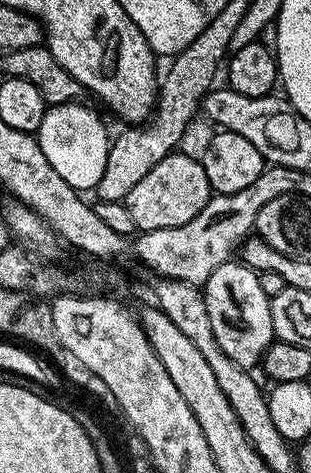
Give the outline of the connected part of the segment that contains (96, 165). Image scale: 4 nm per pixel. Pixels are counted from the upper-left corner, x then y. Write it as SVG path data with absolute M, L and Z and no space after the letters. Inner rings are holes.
M79 100L47 106L44 120L40 120L40 128L36 132L40 152L44 152L48 164L52 164L57 174L79 192L93 191L100 184L100 176L104 176L104 164L108 164L112 141L111 135L106 135L106 126L101 116L84 103Z

